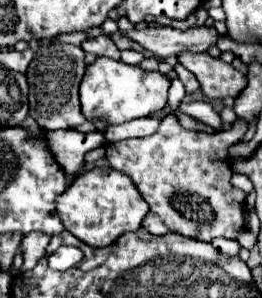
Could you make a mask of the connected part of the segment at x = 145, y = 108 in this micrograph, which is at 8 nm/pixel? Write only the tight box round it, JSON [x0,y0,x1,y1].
[79,58,169,124]

